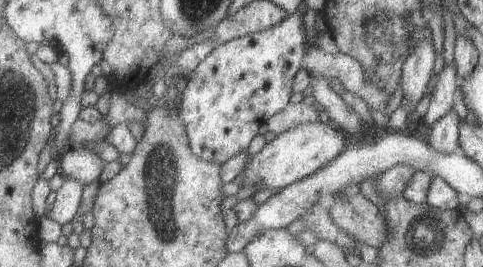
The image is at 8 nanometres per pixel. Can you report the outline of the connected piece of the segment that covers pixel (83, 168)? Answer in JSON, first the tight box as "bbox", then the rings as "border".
{"bbox":[59,146,106,185],"border":[[[71,146],[69,151],[63,155],[62,160],[59,162],[60,172],[69,177],[77,179],[83,185],[99,182],[99,175],[103,173],[106,163],[83,146]]]}

